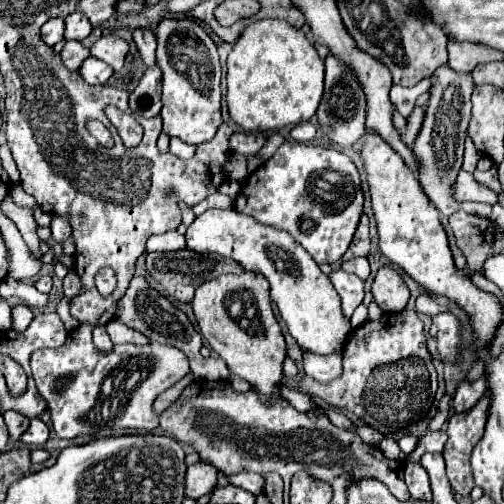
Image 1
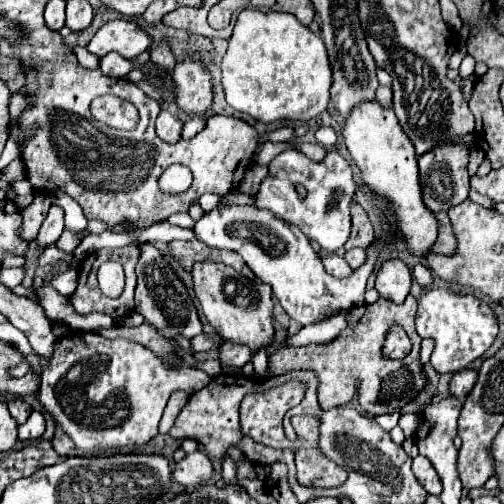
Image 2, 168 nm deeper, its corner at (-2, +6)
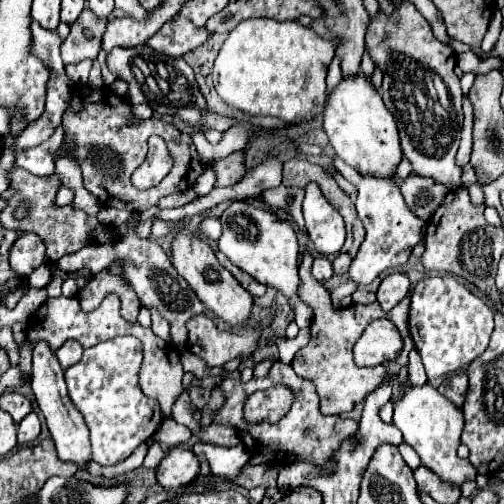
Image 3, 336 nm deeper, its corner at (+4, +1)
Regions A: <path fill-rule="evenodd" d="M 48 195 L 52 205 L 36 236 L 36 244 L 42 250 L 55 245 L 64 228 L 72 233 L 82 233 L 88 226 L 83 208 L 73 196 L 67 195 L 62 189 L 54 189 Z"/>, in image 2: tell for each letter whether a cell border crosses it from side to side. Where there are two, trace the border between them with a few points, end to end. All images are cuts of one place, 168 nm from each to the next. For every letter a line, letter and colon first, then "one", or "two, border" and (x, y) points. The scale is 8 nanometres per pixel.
A: two, border (52, 205), (58, 205), (63, 210), (65, 227)

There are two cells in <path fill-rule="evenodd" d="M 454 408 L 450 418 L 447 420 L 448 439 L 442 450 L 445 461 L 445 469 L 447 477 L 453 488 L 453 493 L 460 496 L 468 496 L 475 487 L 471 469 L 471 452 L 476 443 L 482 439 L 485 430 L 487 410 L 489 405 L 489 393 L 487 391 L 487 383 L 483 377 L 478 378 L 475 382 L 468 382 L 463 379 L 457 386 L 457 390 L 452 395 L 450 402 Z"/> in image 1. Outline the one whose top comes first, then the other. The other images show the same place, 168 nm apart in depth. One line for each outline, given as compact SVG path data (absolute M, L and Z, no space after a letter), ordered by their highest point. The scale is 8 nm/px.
M483 377L471 383L463 379L458 384L455 394L452 395L450 404L454 408L453 412L464 413L472 410L472 407L476 406L477 402L487 393L487 383Z
M489 393L484 395L472 410L464 413L452 412L450 418L447 420L447 433L448 439L446 445L442 450L445 461L445 469L447 477L453 488L453 493L458 493L460 496L468 496L471 490L475 487L474 479L471 469L471 452L476 443L482 439L485 430L487 410L489 405Z

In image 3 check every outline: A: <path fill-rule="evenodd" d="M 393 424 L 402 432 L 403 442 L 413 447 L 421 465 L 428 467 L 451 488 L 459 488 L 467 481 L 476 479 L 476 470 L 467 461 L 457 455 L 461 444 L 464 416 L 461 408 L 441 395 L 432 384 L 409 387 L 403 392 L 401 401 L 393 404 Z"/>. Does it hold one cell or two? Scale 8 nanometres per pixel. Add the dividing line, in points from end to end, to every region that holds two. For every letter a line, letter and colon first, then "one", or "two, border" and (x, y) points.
A: one

